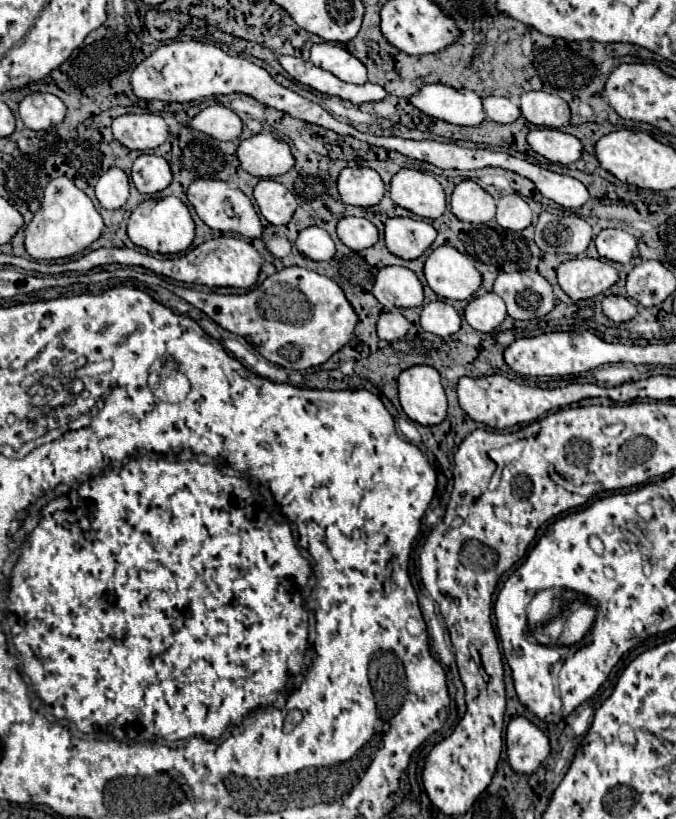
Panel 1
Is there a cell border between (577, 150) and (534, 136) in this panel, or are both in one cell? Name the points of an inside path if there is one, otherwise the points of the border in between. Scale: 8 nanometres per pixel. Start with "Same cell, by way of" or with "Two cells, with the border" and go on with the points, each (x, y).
Same cell, by way of (556, 152)

